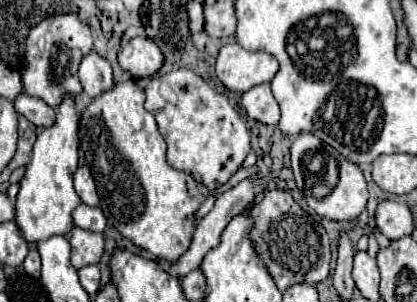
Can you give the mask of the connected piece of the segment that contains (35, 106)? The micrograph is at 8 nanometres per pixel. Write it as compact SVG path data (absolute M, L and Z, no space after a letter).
M18 94L16 98L16 112L26 116L36 126L50 126L54 124L54 108L44 104L38 98L30 98L28 94Z

